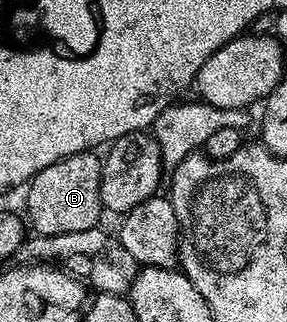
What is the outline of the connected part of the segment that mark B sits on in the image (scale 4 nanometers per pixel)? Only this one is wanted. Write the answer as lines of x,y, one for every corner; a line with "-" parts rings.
96,153
72,154
39,172
27,183
25,210
27,222
38,235
83,232
100,223
103,207
101,204
101,164

